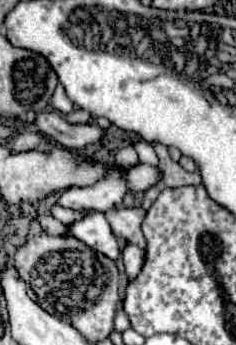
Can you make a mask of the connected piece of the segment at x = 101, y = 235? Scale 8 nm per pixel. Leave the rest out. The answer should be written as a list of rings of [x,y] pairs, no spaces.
[[[97,211],[87,213],[83,219],[79,219],[71,225],[69,233],[75,239],[83,241],[91,249],[107,255],[113,261],[119,257],[119,243],[115,239],[115,235],[111,233],[111,227],[103,213],[97,213]]]

